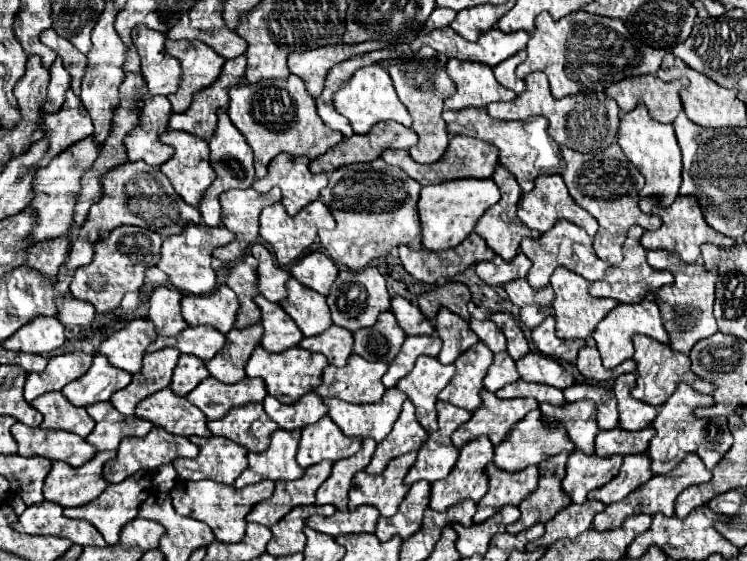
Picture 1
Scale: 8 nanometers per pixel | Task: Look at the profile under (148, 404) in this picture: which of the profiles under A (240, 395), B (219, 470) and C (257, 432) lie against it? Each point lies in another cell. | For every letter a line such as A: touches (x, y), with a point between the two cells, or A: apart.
A: touches (197, 407)
B: touches (200, 436)
C: touches (208, 428)

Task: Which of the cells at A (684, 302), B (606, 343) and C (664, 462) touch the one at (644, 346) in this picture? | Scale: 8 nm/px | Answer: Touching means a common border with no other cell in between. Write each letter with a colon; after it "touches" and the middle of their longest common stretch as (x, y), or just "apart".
A: touches (677, 350)
B: touches (647, 336)
C: touches (691, 386)

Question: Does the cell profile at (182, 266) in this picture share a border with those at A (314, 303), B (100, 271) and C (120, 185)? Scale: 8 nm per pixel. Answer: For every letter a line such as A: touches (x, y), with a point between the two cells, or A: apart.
A: apart
B: touches (159, 253)
C: touches (175, 234)

